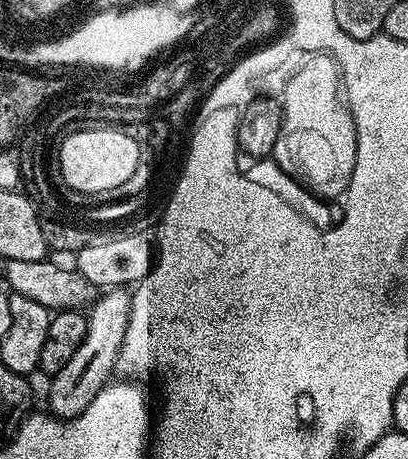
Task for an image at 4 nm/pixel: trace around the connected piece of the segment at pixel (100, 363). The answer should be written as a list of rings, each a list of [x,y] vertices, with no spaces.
[[[109,289],[102,295],[105,296],[102,299],[100,296],[88,308],[87,334],[83,339],[83,345],[75,349],[75,357],[71,357],[71,361],[67,361],[67,365],[63,365],[63,369],[59,369],[59,373],[52,376],[50,382],[53,384],[49,387],[48,410],[62,421],[73,419],[79,413],[83,413],[83,409],[87,409],[87,405],[95,401],[97,394],[115,375],[117,358],[131,317],[133,297],[125,289]]]

